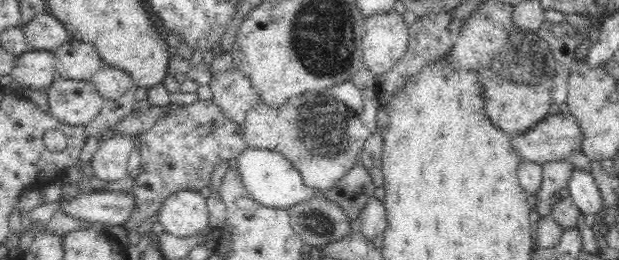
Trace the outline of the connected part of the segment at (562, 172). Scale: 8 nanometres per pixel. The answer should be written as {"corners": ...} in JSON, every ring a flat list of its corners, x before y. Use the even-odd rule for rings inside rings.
{"corners":[[568,160,542,163,542,186,535,194,537,198,536,210,540,218,551,214,553,206,551,200,556,192,567,188,570,174,574,167]]}

